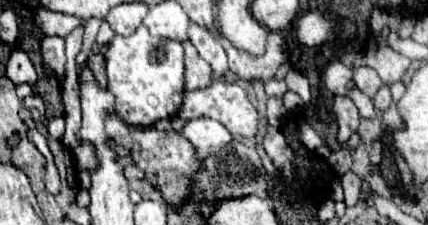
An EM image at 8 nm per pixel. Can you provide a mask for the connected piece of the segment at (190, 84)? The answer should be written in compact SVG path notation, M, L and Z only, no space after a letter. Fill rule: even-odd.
M184 44L186 48L186 90L206 88L212 82L212 68L206 60L200 58L192 44Z

